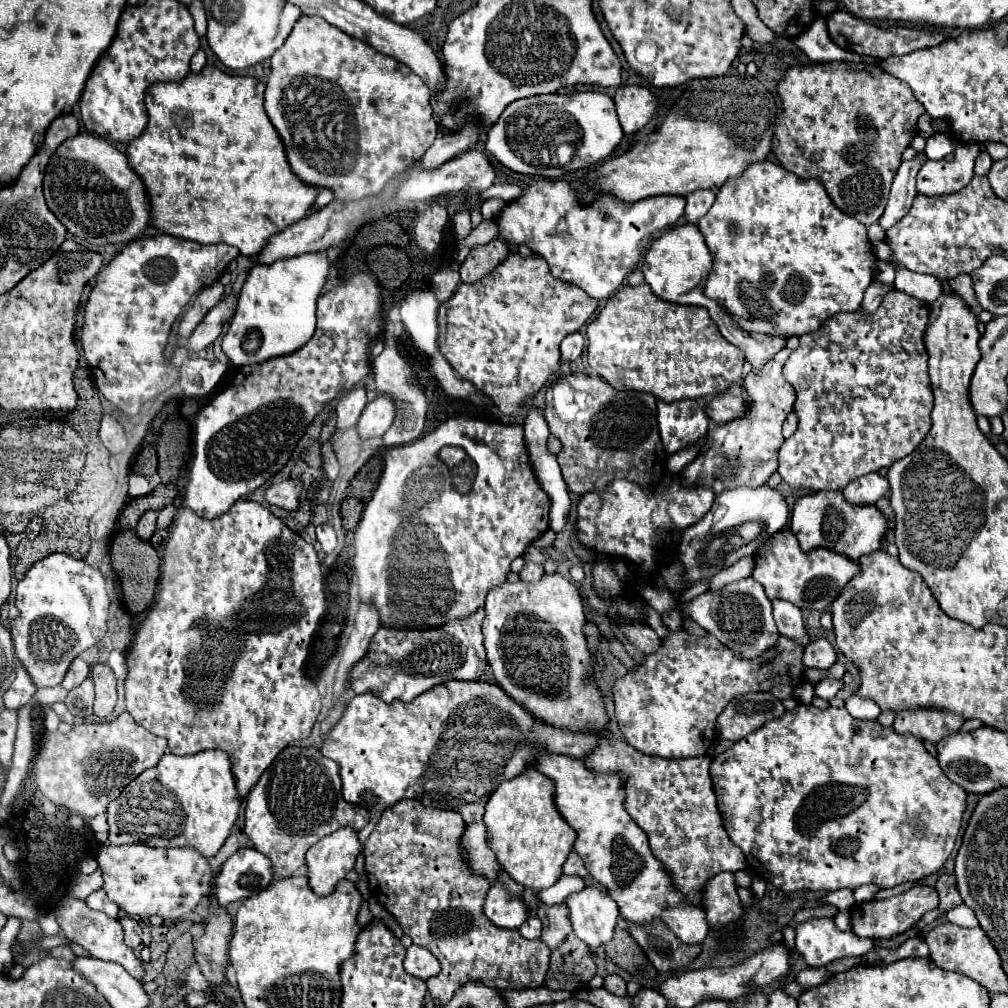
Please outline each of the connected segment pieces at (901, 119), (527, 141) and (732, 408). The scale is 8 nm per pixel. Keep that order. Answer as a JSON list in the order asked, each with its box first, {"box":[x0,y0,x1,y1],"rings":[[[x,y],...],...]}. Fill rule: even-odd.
[{"box":[773,63,925,227],"rings":[[[811,63],[789,69],[779,83],[779,95],[783,99],[783,113],[775,127],[777,143],[773,143],[773,153],[781,165],[801,179],[821,179],[831,201],[859,223],[867,227],[877,223],[885,211],[893,175],[901,165],[901,151],[911,143],[917,133],[917,117],[925,111],[909,85],[881,71],[879,65]]]},{"box":[485,91,623,179],"rings":[[[603,91],[571,95],[533,95],[507,105],[497,123],[487,129],[485,151],[507,169],[523,175],[559,179],[569,171],[597,167],[623,139],[615,103]],[[511,143],[511,149],[509,149]]]},{"box":[707,393,747,425],"rings":[[[729,393],[717,395],[707,403],[707,415],[713,421],[717,421],[719,425],[741,419],[741,417],[745,417],[745,413],[747,413],[747,399],[735,397]]]}]

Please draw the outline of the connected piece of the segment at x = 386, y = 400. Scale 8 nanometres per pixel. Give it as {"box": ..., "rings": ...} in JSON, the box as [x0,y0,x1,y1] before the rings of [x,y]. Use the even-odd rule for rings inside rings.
{"box":[357,395,395,439],"rings":[[[379,395],[363,409],[357,423],[357,433],[361,439],[383,437],[385,431],[391,427],[393,419],[395,419],[395,401],[389,395]]]}

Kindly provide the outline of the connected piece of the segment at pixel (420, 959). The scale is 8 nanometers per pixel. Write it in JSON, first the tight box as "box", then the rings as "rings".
{"box":[405,945,439,981],"rings":[[[411,945],[407,949],[407,957],[405,957],[405,971],[413,977],[427,981],[429,977],[439,973],[439,961],[431,951],[427,951],[419,945]]]}

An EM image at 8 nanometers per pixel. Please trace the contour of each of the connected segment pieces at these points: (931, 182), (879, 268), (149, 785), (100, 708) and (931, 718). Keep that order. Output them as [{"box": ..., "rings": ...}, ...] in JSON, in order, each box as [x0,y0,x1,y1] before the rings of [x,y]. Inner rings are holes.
[{"box":[917,143,981,195],"rings":[[[963,143],[955,151],[953,161],[925,161],[917,173],[917,191],[923,195],[945,195],[961,191],[973,179],[975,157],[981,151],[977,143]]]},{"box":[873,260,895,284],"rings":[[[878,260],[875,269],[873,269],[873,278],[879,282],[890,284],[893,283],[895,279],[895,269],[894,267],[883,261]]]},{"box":[107,749,241,859],"rings":[[[219,749],[201,751],[185,757],[165,753],[155,767],[145,769],[121,791],[121,795],[115,801],[107,805],[107,819],[109,819],[107,843],[115,847],[131,843],[141,843],[147,847],[189,847],[199,851],[207,859],[215,857],[237,821],[241,809],[239,797],[241,795],[237,791],[237,783],[233,777],[233,763],[225,751]]]},{"box":[91,665,117,719],"rings":[[[93,665],[91,667],[91,679],[95,683],[95,705],[93,713],[101,719],[109,717],[113,713],[113,707],[117,703],[117,679],[109,665]]]},{"box":[893,711,963,745],"rings":[[[905,711],[895,717],[893,729],[899,735],[913,735],[925,743],[937,745],[945,737],[951,737],[959,731],[963,725],[963,719],[957,719],[955,715],[949,715],[947,711]]]}]

